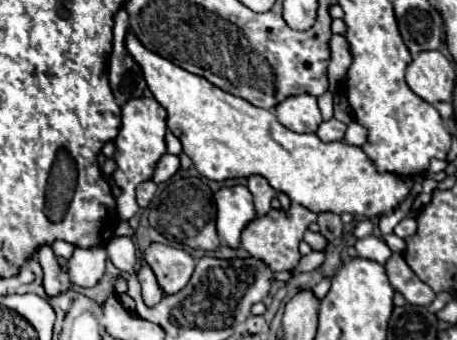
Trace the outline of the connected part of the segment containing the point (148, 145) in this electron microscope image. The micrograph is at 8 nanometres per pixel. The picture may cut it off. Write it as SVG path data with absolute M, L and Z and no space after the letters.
M135 98L121 106L121 128L115 138L115 154L113 154L117 170L111 174L115 184L121 188L121 196L117 198L117 210L121 220L129 220L137 214L139 206L135 202L135 188L153 176L157 160L167 152L165 134L167 134L167 112L155 98Z

